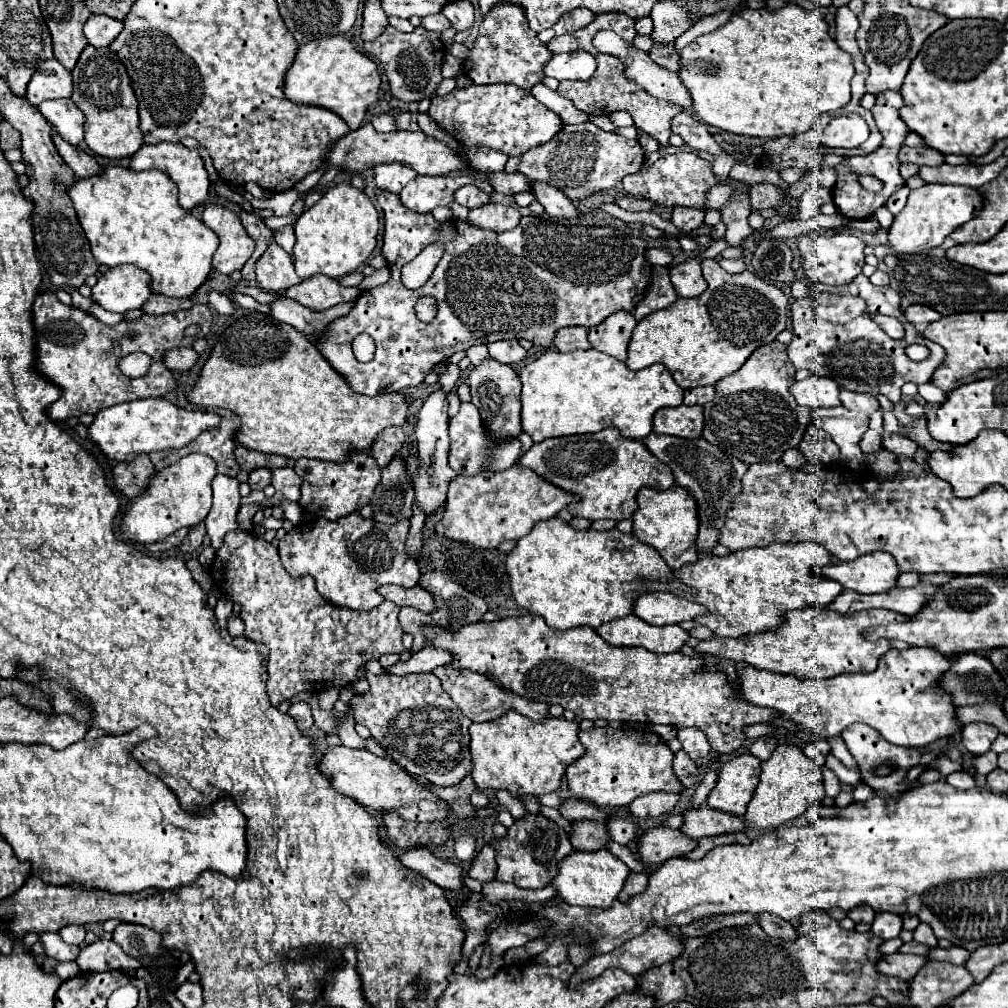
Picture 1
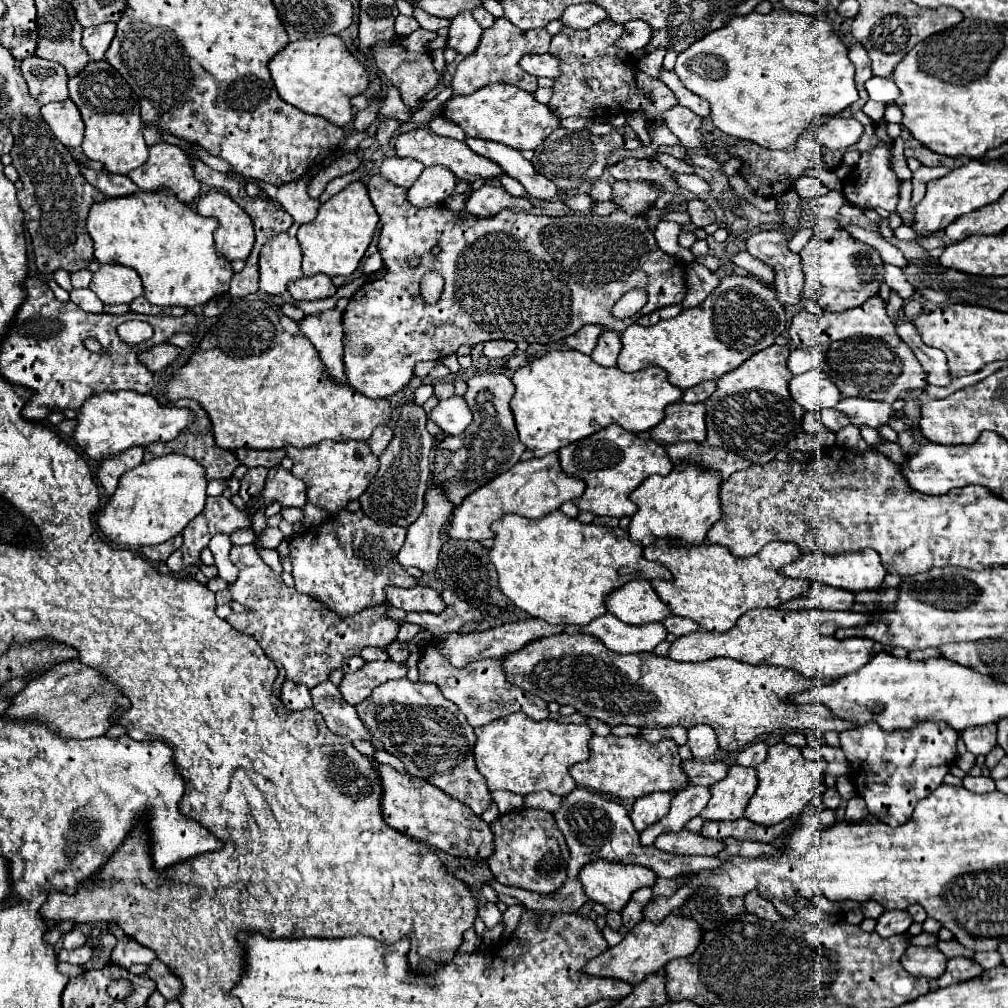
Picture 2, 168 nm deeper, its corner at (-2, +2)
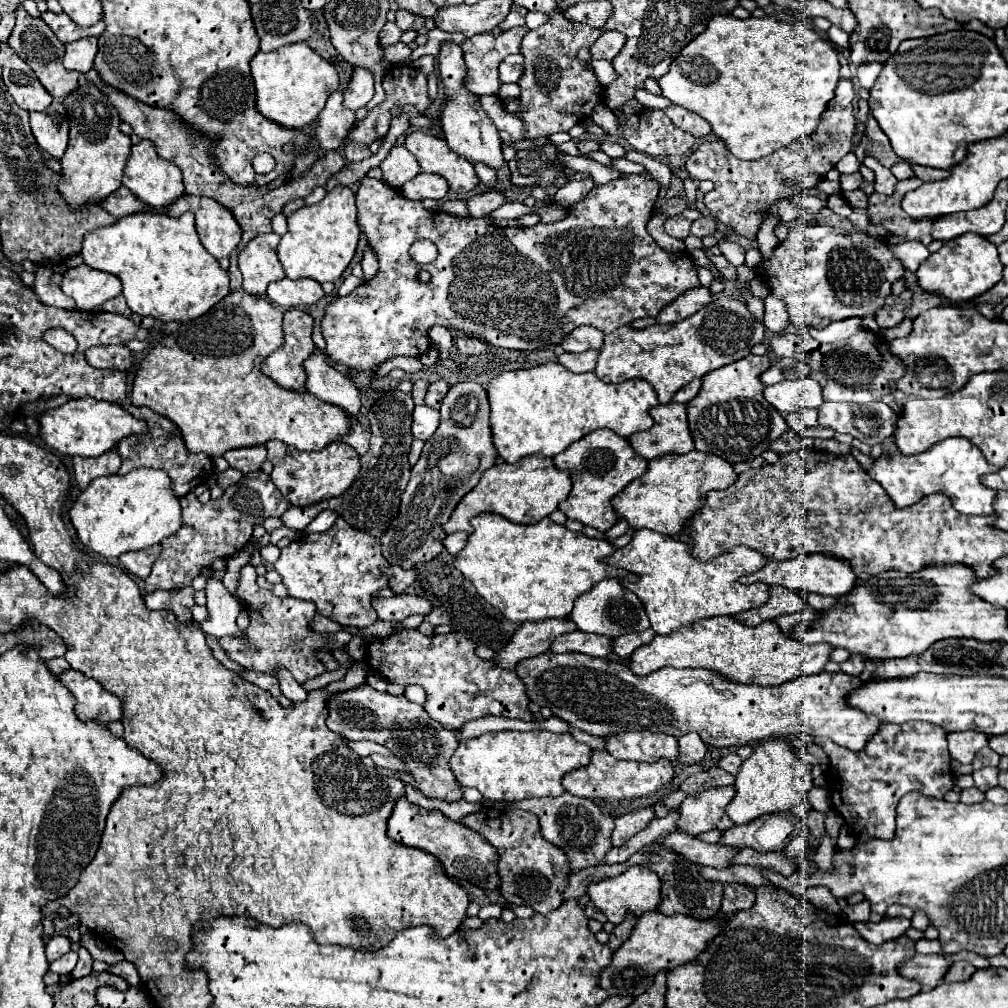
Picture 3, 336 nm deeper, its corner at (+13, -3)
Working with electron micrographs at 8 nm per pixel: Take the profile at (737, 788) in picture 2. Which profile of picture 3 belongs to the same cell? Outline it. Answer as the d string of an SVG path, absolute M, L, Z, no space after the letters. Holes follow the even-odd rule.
M734 786L710 788L700 794L690 794L680 804L680 818L676 820L676 826L692 836L698 836L714 828L724 832L734 826L734 822L724 812L726 804L732 798L734 798Z

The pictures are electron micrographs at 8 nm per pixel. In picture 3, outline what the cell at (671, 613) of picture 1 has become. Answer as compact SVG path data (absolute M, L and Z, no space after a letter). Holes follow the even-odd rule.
M606 578L600 584L596 584L592 590L582 594L574 602L574 608L570 612L570 620L574 620L574 624L582 632L604 634L604 636L610 636L610 638L632 634L632 632L644 632L644 630L650 628L646 610L640 604L638 596L634 596L628 588L624 588L616 578L612 578L612 580ZM636 624L642 624L642 626L636 626Z

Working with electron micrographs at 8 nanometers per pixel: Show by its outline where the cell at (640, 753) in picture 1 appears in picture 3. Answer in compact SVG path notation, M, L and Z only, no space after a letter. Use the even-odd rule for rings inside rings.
M604 750L592 752L592 762L580 770L574 770L562 778L562 786L566 792L590 798L590 800L626 800L626 798L638 798L638 796L652 796L662 786L666 786L674 778L674 768L670 760L658 760L654 764L646 762L628 762L628 760L616 760Z

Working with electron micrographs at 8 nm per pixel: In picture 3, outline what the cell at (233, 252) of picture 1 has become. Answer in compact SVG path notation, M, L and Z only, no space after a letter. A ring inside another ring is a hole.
M182 194L172 204L168 204L166 214L174 218L188 210L194 212L196 216L196 232L202 246L214 258L228 258L236 250L242 238L240 226L236 224L236 218L232 216L232 212L224 210L212 198L204 198L204 196L196 198L196 196Z

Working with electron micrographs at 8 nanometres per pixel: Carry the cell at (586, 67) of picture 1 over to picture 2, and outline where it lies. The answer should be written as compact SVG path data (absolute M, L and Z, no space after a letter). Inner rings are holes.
M543 53L543 55L527 55L527 57L521 59L521 67L527 73L535 75L535 77L559 77L559 71L561 71L559 59L555 59L549 53Z

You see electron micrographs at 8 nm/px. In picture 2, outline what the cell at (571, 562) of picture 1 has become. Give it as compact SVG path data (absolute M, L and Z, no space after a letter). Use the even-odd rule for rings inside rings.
M559 509L547 513L541 519L527 519L521 515L505 515L493 525L495 545L491 549L491 561L499 573L501 591L523 611L539 617L547 623L561 623L567 627L583 627L599 615L607 613L607 597L629 581L647 579L647 559L643 557L643 545L631 541L627 529L611 529L585 525L577 519L563 515Z

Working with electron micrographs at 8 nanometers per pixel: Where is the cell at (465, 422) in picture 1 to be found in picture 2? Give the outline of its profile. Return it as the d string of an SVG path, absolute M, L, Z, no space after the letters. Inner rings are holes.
M455 395L439 401L439 405L431 411L431 419L449 435L461 435L471 423L471 409L463 397Z

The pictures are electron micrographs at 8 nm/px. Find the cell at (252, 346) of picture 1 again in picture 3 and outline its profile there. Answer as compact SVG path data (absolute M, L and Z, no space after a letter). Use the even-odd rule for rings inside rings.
M238 288L204 316L182 324L146 354L136 370L130 400L134 406L148 406L156 414L174 420L174 424L180 426L188 452L204 452L210 458L222 456L232 448L266 444L268 440L280 440L298 450L322 450L326 444L350 432L350 418L342 408L326 404L310 392L298 396L292 390L284 390L260 372L262 360L282 344L282 312L266 298L252 296Z

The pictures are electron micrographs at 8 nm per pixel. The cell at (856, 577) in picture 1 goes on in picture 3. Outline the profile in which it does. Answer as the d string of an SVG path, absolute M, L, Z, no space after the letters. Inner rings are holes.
M806 554L806 556L798 556L792 560L782 560L782 562L766 562L764 568L760 568L754 574L742 576L740 578L742 584L754 584L754 582L764 582L768 586L774 586L774 582L786 582L780 584L784 588L792 588L792 590L808 590L808 592L816 592L822 596L844 596L854 588L856 576L850 568L850 564L846 560L840 560L836 556L828 556L828 554Z

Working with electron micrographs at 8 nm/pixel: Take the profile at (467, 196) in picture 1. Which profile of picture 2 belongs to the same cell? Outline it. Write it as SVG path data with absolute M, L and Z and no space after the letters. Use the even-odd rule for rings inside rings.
M483 185L477 191L471 193L471 197L465 203L465 211L477 217L491 217L497 215L501 209L519 209L519 211L531 211L533 203L527 197L511 197L503 187Z

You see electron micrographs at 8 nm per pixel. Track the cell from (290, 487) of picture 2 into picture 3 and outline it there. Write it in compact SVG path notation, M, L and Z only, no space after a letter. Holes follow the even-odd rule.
M258 470L256 474L242 476L238 484L226 488L220 500L202 504L192 492L188 492L180 498L180 508L182 526L176 534L160 542L162 552L152 566L152 574L144 580L144 592L172 590L176 584L186 586L186 578L196 578L202 568L208 568L216 558L230 558L240 552L250 542L256 524L262 524L268 516L282 516L290 504L280 496L270 476Z

